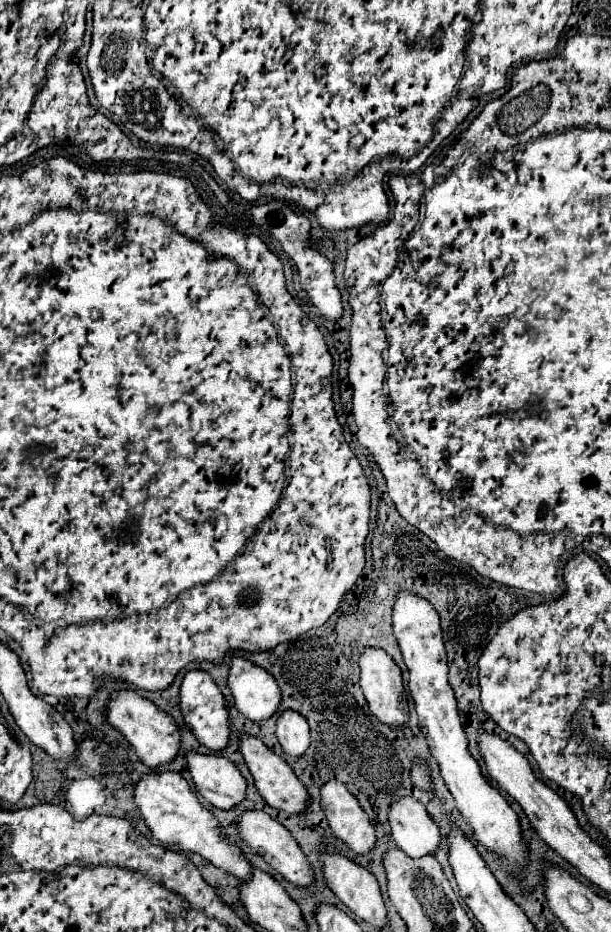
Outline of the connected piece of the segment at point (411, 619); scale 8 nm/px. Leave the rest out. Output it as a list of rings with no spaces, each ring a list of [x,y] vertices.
[[[400,591],[392,607],[392,629],[404,655],[404,663],[410,671],[408,687],[416,705],[420,729],[428,741],[432,757],[440,765],[440,773],[446,781],[446,787],[454,795],[456,807],[474,829],[476,839],[490,851],[496,851],[502,857],[502,865],[512,875],[516,875],[526,865],[528,847],[524,845],[520,835],[518,815],[514,813],[510,803],[484,779],[480,765],[468,751],[468,739],[462,729],[452,687],[448,683],[446,649],[436,609],[430,605],[430,601],[418,597],[416,593]]]

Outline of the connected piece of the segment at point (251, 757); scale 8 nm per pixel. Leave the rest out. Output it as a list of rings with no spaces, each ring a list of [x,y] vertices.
[[[242,733],[240,737],[240,755],[244,757],[244,763],[248,767],[248,771],[252,773],[254,777],[254,785],[258,789],[258,793],[264,797],[264,801],[274,807],[274,809],[282,809],[282,811],[288,811],[288,813],[302,813],[306,803],[308,803],[308,793],[304,789],[304,785],[298,781],[298,777],[294,775],[294,771],[290,769],[290,765],[274,755],[262,739],[250,735],[250,733]]]

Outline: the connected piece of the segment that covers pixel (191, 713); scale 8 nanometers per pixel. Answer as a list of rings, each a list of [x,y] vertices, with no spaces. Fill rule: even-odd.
[[[202,669],[188,671],[182,679],[178,699],[180,699],[180,711],[184,717],[184,723],[194,733],[198,743],[206,745],[212,751],[224,749],[228,745],[228,711],[226,711],[226,701],[220,689],[216,687],[216,683],[212,681],[210,673]]]

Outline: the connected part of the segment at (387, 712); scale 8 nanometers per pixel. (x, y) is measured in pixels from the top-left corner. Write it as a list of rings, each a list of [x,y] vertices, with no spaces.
[[[364,647],[360,655],[360,687],[364,691],[364,697],[368,701],[370,711],[380,717],[382,723],[390,727],[400,727],[402,723],[408,721],[408,707],[406,707],[406,693],[402,685],[402,675],[394,659],[378,649],[378,647]]]

